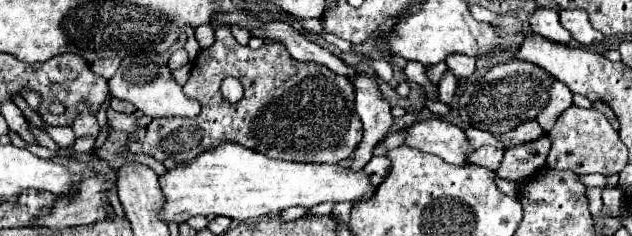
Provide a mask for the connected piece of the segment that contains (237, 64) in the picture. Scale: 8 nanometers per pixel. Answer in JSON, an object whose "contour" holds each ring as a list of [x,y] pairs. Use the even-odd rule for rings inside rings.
{"contour":[[[218,27],[214,33],[216,33],[214,45],[198,53],[194,67],[190,71],[190,79],[184,85],[184,93],[200,101],[202,105],[200,115],[192,119],[180,119],[180,117],[152,119],[152,123],[146,127],[144,137],[142,151],[146,155],[154,157],[160,163],[164,163],[166,159],[174,159],[176,163],[188,163],[196,159],[200,153],[210,151],[224,141],[240,143],[242,147],[254,149],[274,159],[302,161],[302,163],[340,163],[356,151],[364,131],[362,121],[358,119],[356,113],[354,85],[348,81],[348,77],[334,75],[328,67],[322,67],[318,63],[296,61],[294,57],[290,57],[290,53],[282,43],[264,43],[260,49],[250,49],[242,47],[234,39],[230,27]],[[228,75],[240,79],[246,89],[246,95],[234,105],[226,103],[220,95],[220,83]]]}

